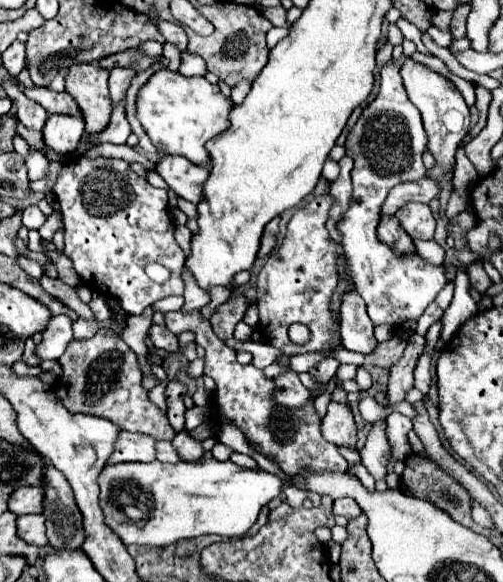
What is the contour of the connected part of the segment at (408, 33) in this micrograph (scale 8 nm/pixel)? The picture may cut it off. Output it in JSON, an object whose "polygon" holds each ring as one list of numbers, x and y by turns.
{"polygon":[[397,20,397,26,399,26,399,30,403,32,403,36,405,36,405,40,411,40,415,46,417,46,417,52,423,52,423,54,429,54,427,50,425,50,425,46,421,44,421,32,411,24,411,22,407,22,407,20]]}

